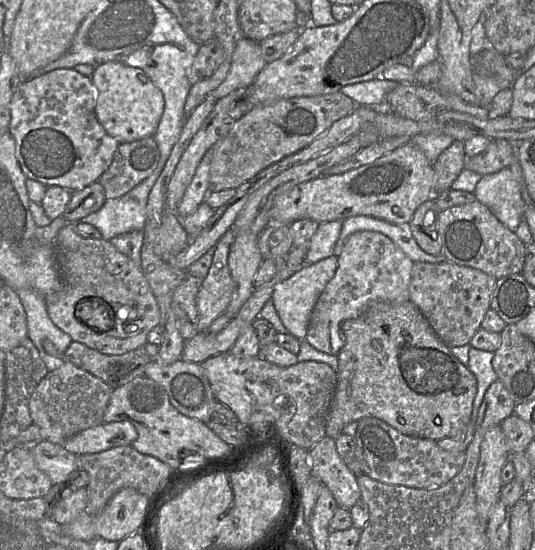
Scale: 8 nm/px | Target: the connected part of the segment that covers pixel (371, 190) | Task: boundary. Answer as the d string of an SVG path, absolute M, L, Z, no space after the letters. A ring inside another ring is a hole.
M408 142L374 162L356 169L335 175L314 178L295 185L277 196L269 211L267 226L290 225L295 220L310 219L320 223L344 220L351 216L370 216L391 224L403 226L408 224L416 209L434 195L434 169L424 153Z

